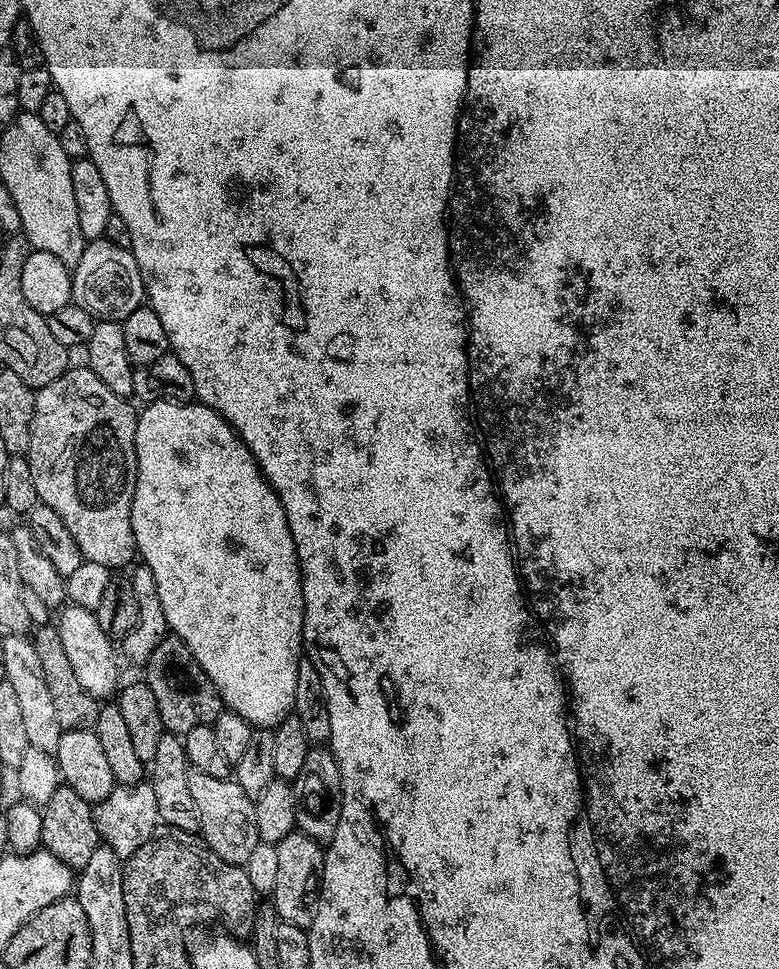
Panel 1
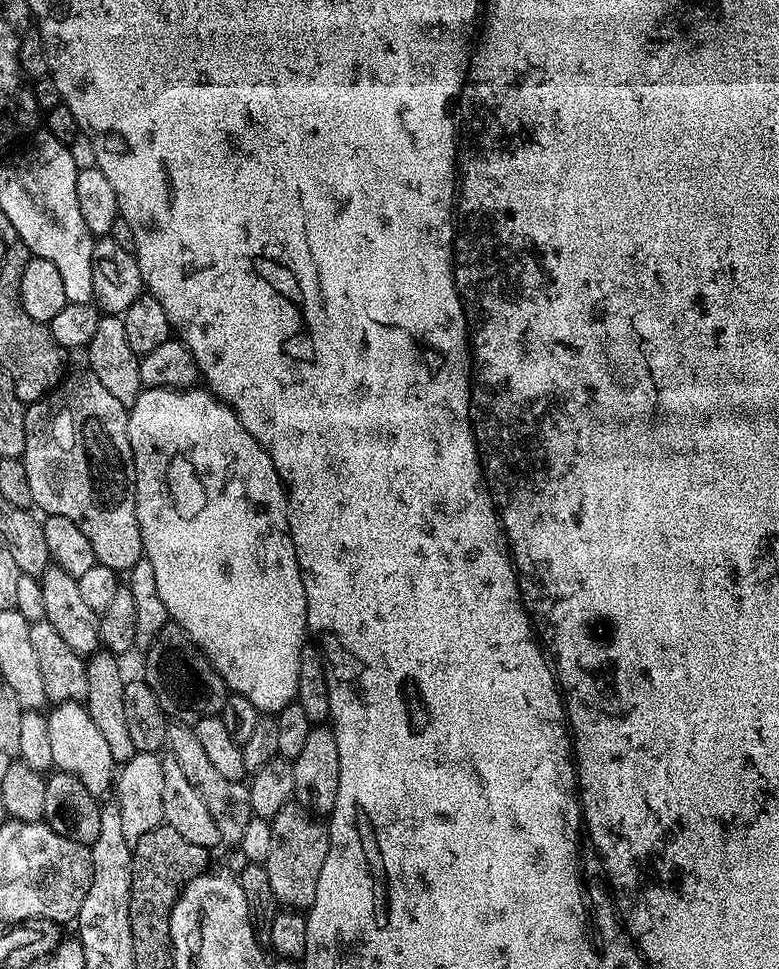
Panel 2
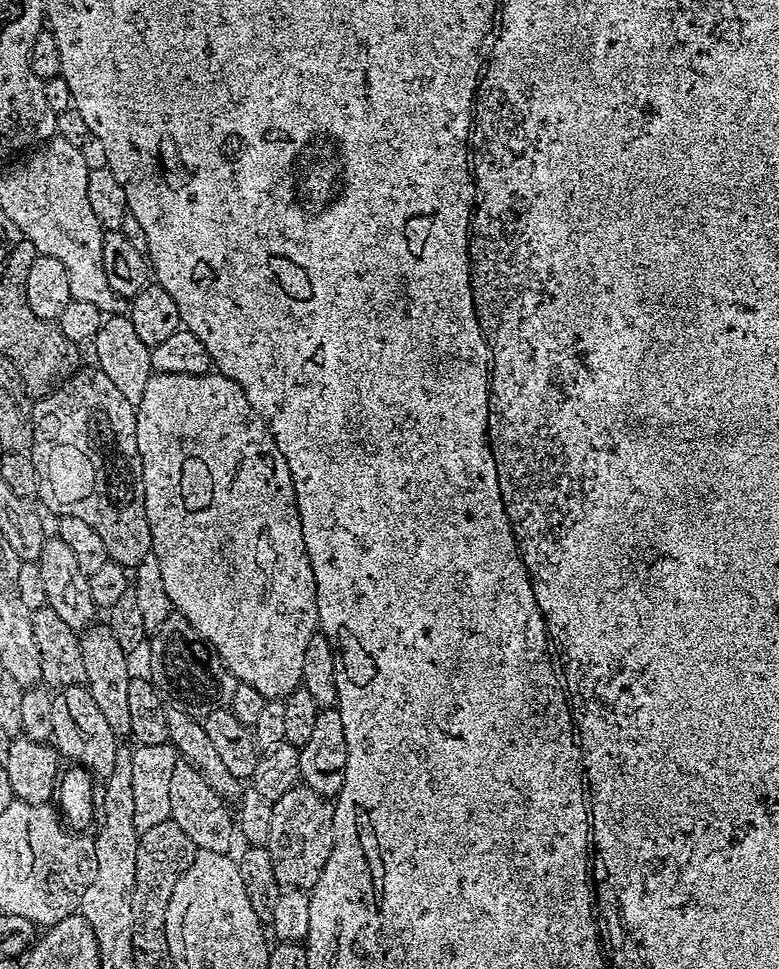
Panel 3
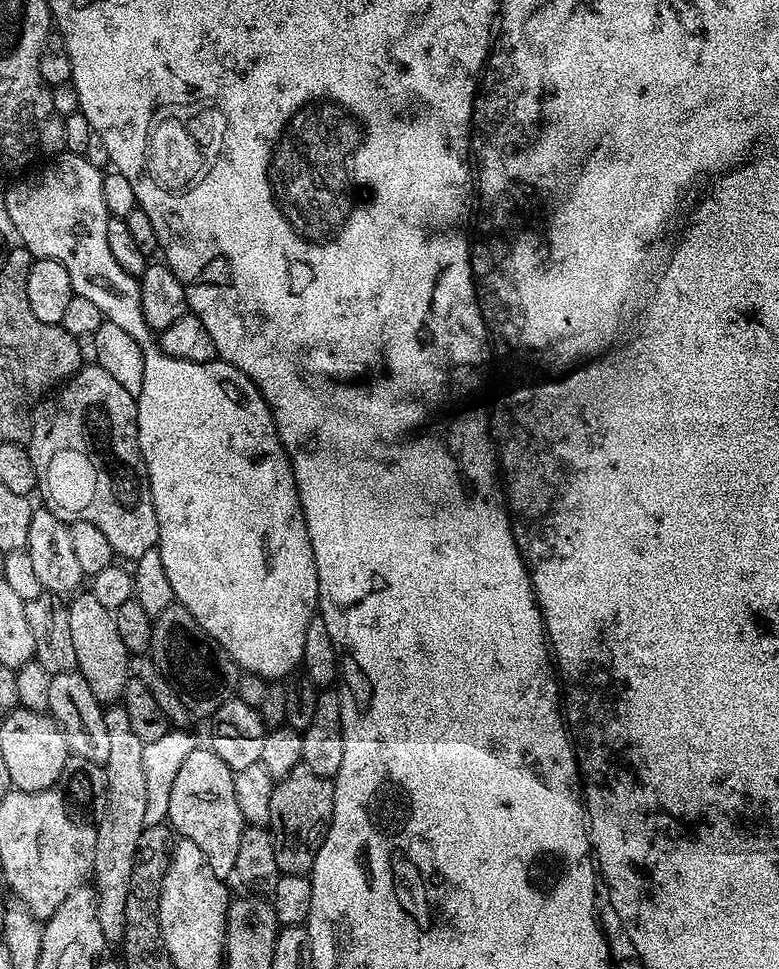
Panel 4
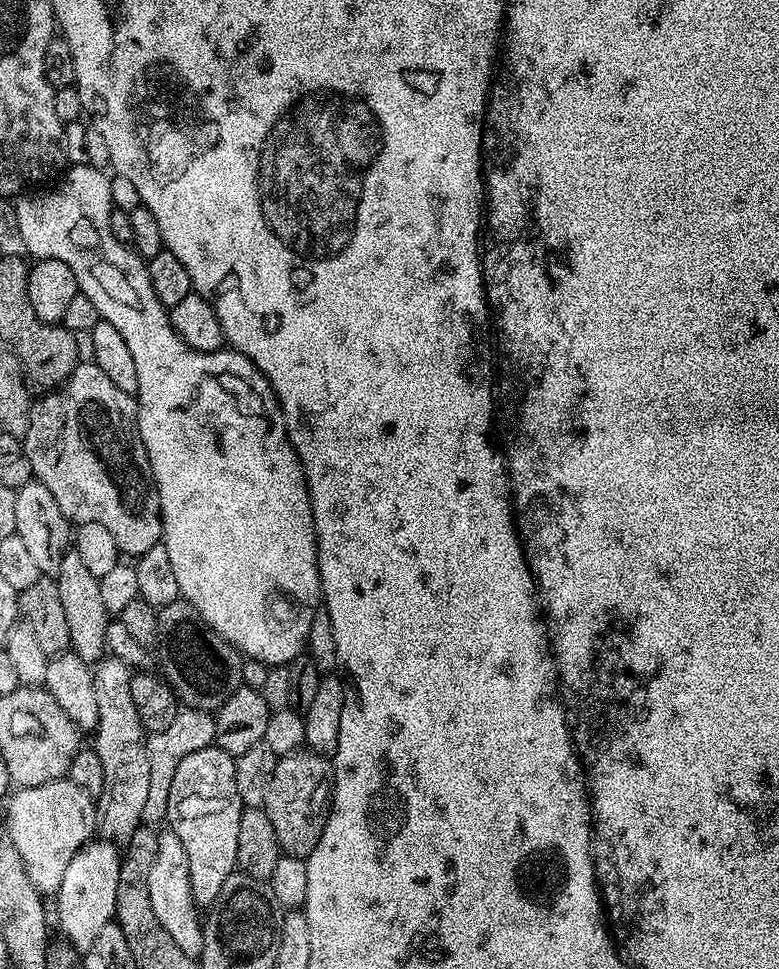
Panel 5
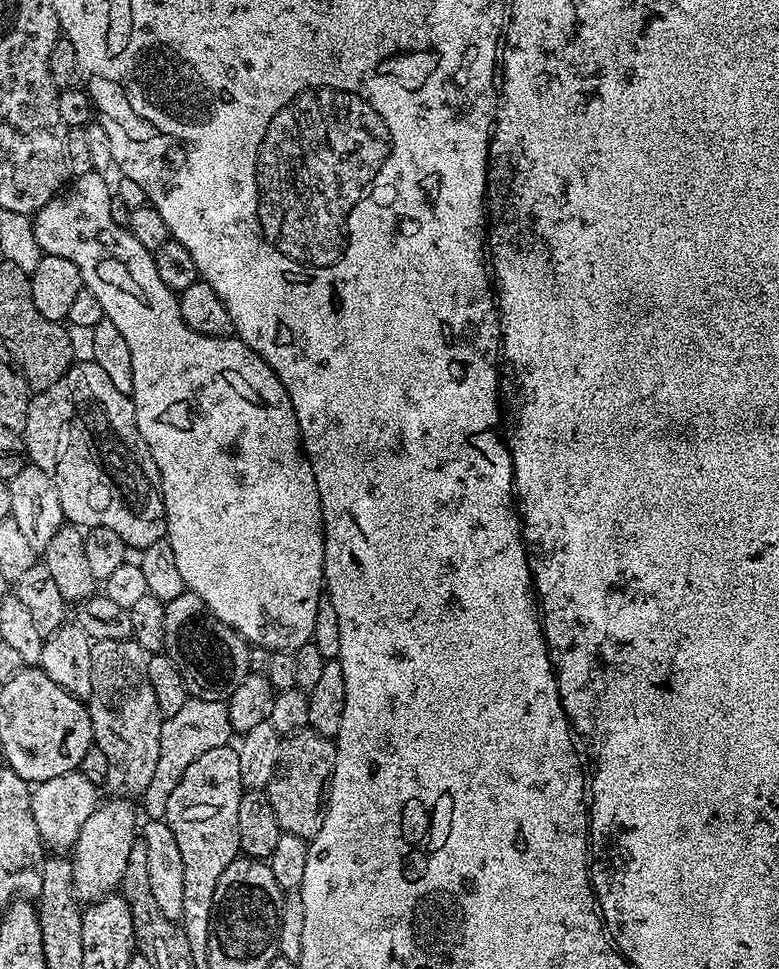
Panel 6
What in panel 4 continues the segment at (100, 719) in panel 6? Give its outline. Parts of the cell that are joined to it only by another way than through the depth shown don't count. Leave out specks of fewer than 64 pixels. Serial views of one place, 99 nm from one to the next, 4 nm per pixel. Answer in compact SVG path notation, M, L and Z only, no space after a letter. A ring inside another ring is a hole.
M123 706L105 707L104 721L106 735L110 738L110 754L102 766L105 782L102 799L104 813L100 816L100 824L95 825L96 845L92 876L96 880L94 891L98 926L102 928L105 941L120 942L124 938L124 910L128 901L132 867L136 861L136 847L146 827L146 778L142 774L142 750L145 743L138 738L138 734L134 734Z

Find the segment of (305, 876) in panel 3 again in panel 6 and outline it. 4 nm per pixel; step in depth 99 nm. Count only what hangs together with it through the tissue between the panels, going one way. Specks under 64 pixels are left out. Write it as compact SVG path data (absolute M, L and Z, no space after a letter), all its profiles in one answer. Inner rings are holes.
M305 730L287 737L281 743L278 766L266 789L270 806L274 806L274 818L278 818L281 833L289 832L311 842L318 830L322 830L326 793L332 783L335 765L335 739Z

